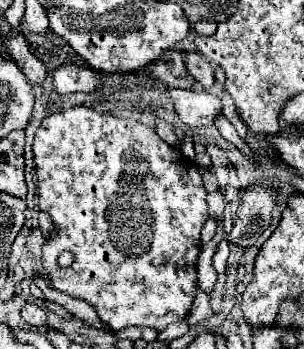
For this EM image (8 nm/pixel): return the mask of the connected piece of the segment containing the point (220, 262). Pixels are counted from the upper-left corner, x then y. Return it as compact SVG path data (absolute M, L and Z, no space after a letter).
M222 239L220 241L220 245L218 245L218 249L216 249L216 253L214 253L214 269L218 271L218 273L224 273L226 271L226 259L228 259L228 243L226 243L226 239Z

